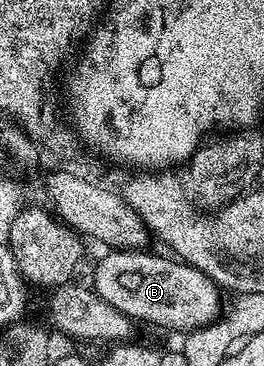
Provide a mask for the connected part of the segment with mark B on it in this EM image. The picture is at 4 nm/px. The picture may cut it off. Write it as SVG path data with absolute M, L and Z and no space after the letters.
M111 250L99 260L95 268L95 284L93 291L109 306L113 306L121 314L131 317L132 321L144 320L147 324L156 324L159 328L172 328L178 334L192 332L194 328L203 328L218 320L221 315L221 289L218 284L201 270L191 264L184 264L170 255L158 256L152 250Z

